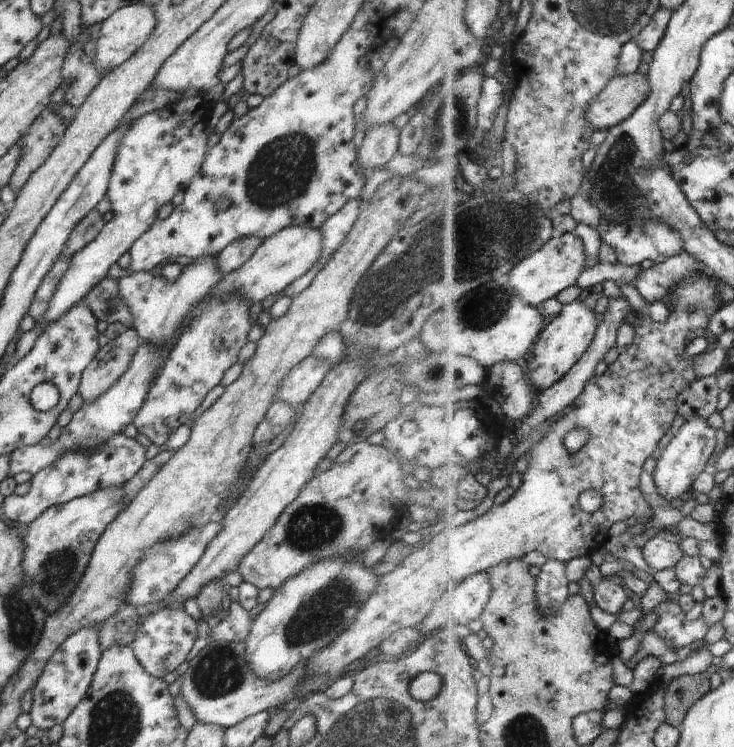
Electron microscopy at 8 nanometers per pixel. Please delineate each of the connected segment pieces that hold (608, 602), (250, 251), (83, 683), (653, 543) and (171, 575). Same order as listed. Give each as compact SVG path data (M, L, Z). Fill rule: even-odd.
M592 563L584 576L590 581L593 588L593 598L597 606L608 613L619 615L622 608L626 606L626 602L630 600L626 587L623 588L620 584L616 584L608 578L603 579L598 566Z
M251 236L244 237L231 242L223 248L216 256L220 270L224 275L240 268L258 250L262 239Z
M86 627L76 631L54 651L45 664L43 673L33 688L33 702L29 712L31 724L36 728L50 730L52 726L60 726L85 697L103 653L97 639L100 627Z
M673 528L663 529L652 537L643 547L643 553L650 566L658 572L675 567L685 557L682 550L683 539L681 535L677 537Z
M215 519L204 526L193 528L190 532L178 538L152 545L145 552L145 557L134 567L133 585L127 594L129 604L134 605L136 608L140 604L146 604L147 602L162 601L197 565L206 546L220 532L221 528L221 523Z

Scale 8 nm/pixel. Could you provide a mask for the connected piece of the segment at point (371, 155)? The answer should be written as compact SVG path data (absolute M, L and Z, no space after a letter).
M392 122L371 126L357 150L357 162L364 168L382 166L397 153L398 145L399 129Z

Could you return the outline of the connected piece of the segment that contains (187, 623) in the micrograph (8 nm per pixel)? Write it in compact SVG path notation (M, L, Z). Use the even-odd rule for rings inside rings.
M164 607L140 619L135 639L130 647L148 674L164 679L166 674L176 670L186 660L186 656L192 650L197 638L197 624L198 621L193 620L184 610Z

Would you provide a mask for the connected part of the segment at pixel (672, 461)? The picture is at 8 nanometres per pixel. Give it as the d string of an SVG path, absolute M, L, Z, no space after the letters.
M698 417L686 421L678 434L672 434L657 457L657 469L654 473L655 484L660 494L670 503L680 500L686 492L694 493L695 483L710 470L710 460L718 448L718 434L706 419Z

